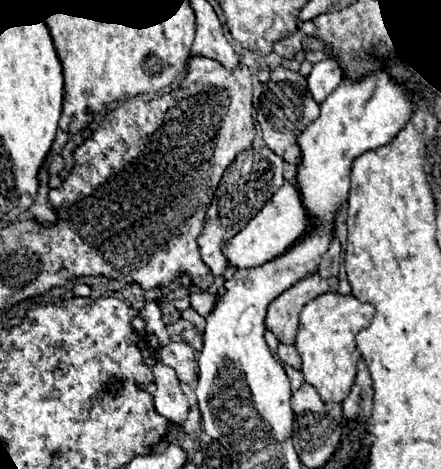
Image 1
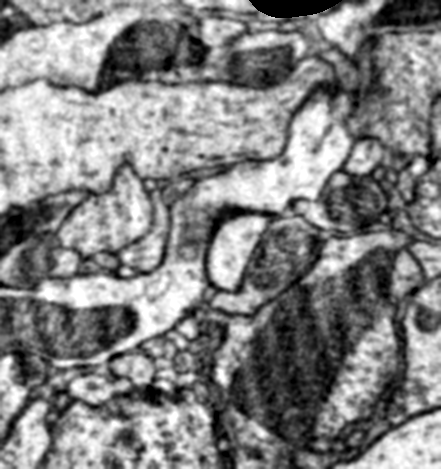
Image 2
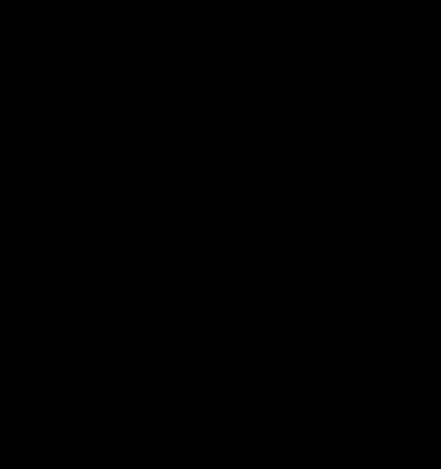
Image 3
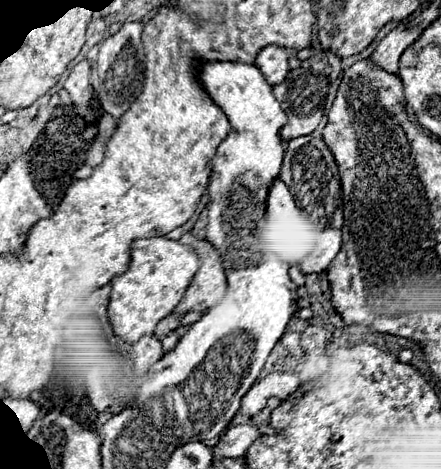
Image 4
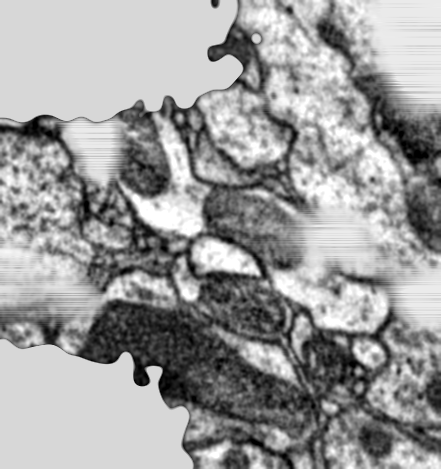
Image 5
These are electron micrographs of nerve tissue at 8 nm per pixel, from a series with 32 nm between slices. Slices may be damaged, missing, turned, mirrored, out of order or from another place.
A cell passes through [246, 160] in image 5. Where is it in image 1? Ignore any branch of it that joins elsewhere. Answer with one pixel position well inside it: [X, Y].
[325, 340]

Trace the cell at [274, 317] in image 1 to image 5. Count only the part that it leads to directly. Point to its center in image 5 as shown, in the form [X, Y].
[209, 164]

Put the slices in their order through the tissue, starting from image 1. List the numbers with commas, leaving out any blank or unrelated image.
1, 2, 4, 5

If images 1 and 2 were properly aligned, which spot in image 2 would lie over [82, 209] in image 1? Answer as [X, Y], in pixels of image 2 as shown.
[302, 424]

